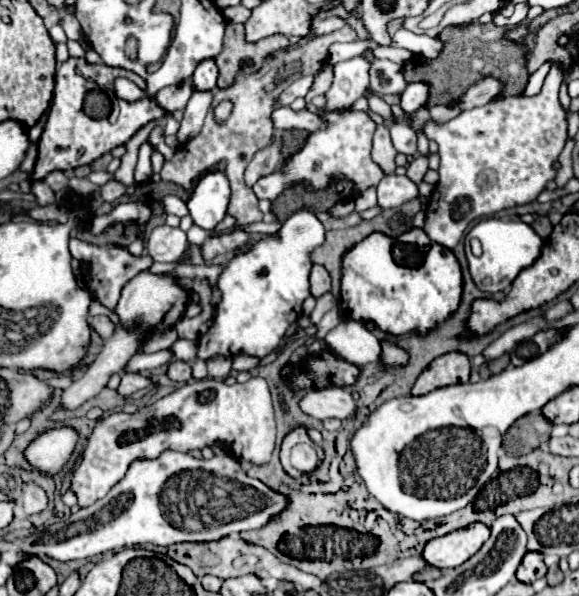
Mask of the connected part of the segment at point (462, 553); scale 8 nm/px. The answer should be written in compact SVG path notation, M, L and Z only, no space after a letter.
M470 523L448 535L428 541L424 547L424 559L440 569L452 569L468 561L484 541L490 537L490 527L484 523Z

